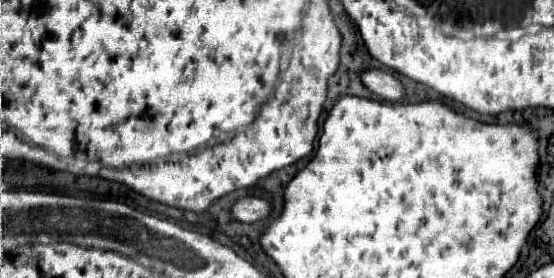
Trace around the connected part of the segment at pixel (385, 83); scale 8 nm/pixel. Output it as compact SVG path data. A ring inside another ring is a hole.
M381 69L361 71L359 79L371 93L375 93L377 97L381 97L385 101L397 103L403 97L403 85L393 75L383 73Z

